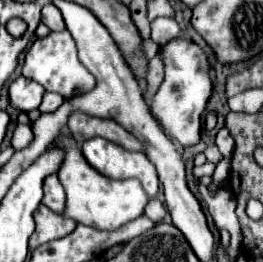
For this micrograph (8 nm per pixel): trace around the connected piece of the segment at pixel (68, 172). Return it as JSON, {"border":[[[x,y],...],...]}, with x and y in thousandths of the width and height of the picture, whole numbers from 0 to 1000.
{"border":[[[304,561],[281,569],[289,584],[259,584],[243,599],[243,622],[221,653],[228,698],[251,721],[251,798],[243,828],[281,836],[289,851],[319,851],[335,866],[365,874],[449,874],[471,851],[532,828],[548,813],[555,775],[570,767],[563,744],[548,744],[548,721],[532,714],[525,683],[418,683],[403,668],[380,668],[357,637],[335,630],[319,607]]]}

